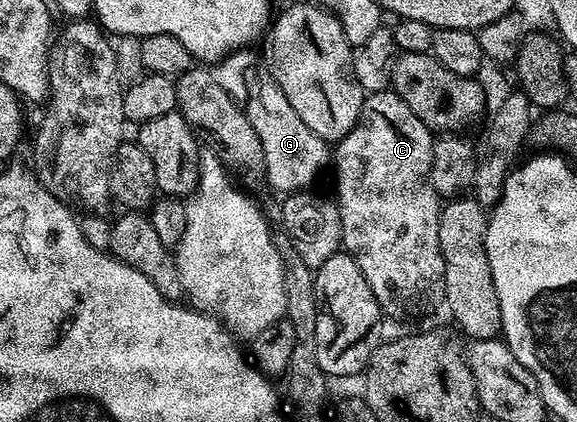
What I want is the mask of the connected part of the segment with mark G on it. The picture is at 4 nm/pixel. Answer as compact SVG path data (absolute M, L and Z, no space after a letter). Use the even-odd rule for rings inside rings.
M252 50L232 52L229 56L224 56L221 60L216 61L211 73L214 82L218 82L218 86L222 86L222 90L226 90L232 95L234 102L246 114L250 126L254 126L254 134L258 134L258 142L262 142L262 154L264 155L262 172L263 175L268 175L269 182L280 191L280 194L291 194L311 189L315 185L312 183L323 174L324 167L327 164L329 167L329 141L314 134L314 130L310 130L310 126L306 126L306 122L302 122L302 118L298 118L294 106L290 106L286 94L282 94L278 82L274 82L274 78L262 63L261 57L257 53L255 56Z

